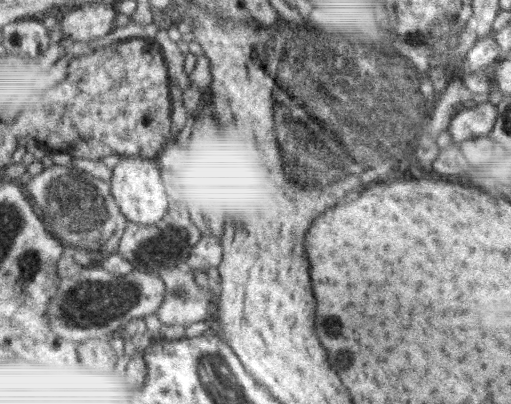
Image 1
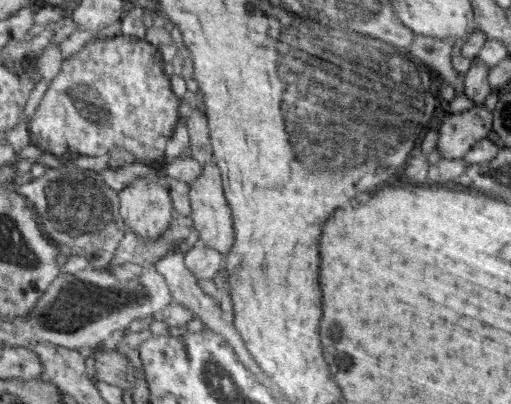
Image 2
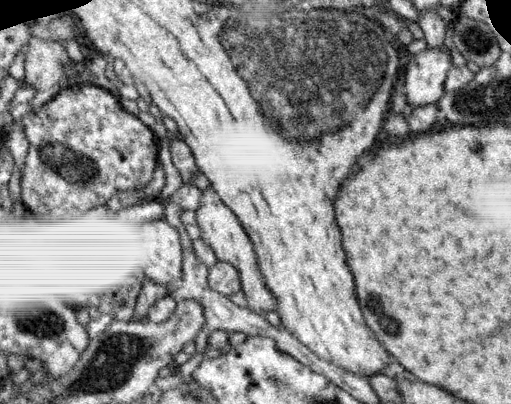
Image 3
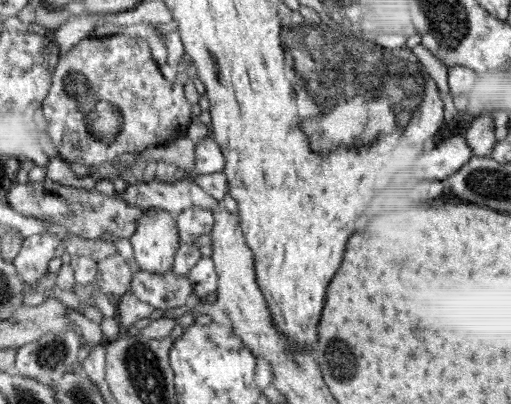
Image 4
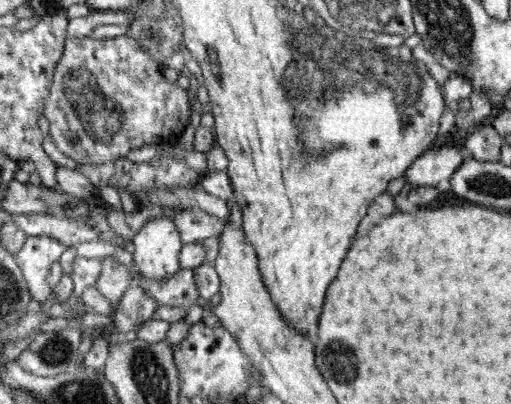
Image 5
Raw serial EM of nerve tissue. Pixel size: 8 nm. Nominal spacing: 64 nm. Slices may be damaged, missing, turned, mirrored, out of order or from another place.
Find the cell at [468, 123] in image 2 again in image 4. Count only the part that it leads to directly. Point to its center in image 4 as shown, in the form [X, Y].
[439, 164]

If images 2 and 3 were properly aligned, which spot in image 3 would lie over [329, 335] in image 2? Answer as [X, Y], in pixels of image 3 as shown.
[368, 304]

